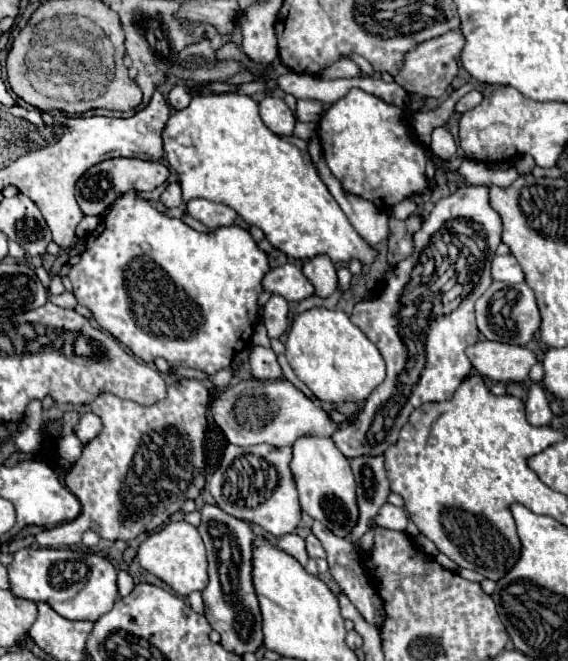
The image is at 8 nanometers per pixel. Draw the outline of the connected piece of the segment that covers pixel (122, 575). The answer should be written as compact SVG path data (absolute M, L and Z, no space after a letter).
M119 571L119 573L117 573L117 587L119 587L119 595L121 595L121 597L125 597L127 593L131 593L131 589L133 589L133 579L131 579L131 575L129 575L127 571Z

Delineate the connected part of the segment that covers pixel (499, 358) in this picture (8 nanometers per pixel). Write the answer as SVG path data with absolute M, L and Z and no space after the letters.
M479 339L475 345L469 345L465 353L479 375L501 383L525 381L537 361L533 351L525 347L489 339Z

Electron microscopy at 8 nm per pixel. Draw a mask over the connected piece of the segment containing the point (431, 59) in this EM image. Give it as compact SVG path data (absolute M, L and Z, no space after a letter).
M451 31L441 37L419 43L415 49L403 55L401 69L393 77L395 83L399 83L407 93L421 93L425 97L441 97L445 89L451 85L453 77L457 75L457 69L459 69L457 57L461 53L461 47L463 47L463 35L459 31Z

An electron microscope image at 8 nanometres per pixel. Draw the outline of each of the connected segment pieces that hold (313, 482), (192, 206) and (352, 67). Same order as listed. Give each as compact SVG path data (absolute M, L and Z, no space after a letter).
M305 435L293 443L293 459L289 463L301 509L313 519L321 521L327 529L331 529L337 537L347 537L347 533L355 527L357 505L355 505L355 479L345 455L337 449L331 437Z
M191 199L187 203L187 213L193 219L201 221L209 229L233 225L235 219L237 219L237 213L231 207L221 205L221 203L213 203L213 201L207 201L207 199Z
M339 59L339 61L335 61L335 63L333 63L333 65L329 65L329 67L325 67L325 69L319 73L319 77L321 77L321 79L359 77L359 75L361 75L359 67L357 67L353 61L349 61L349 59Z

